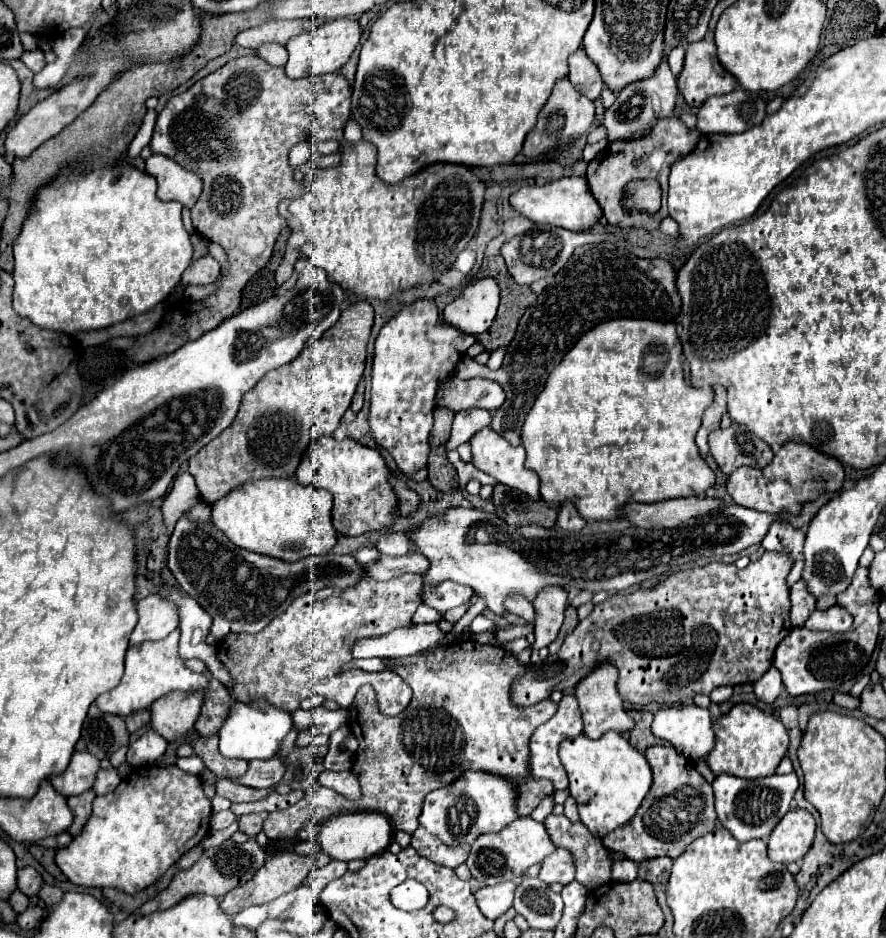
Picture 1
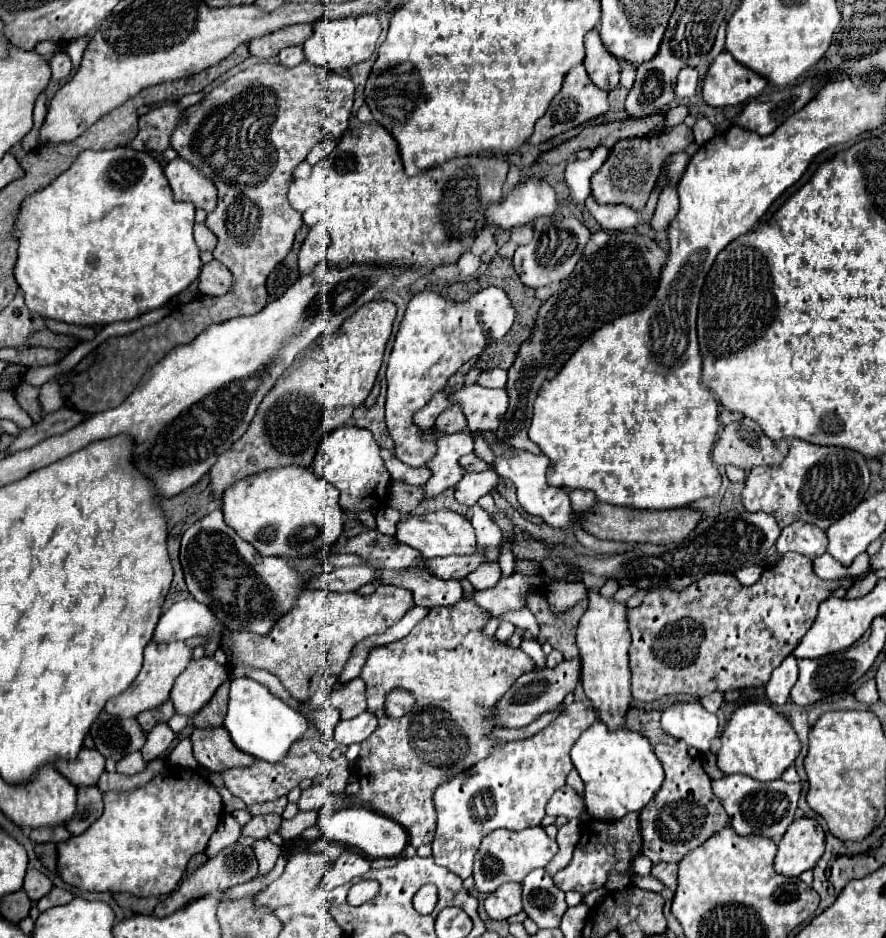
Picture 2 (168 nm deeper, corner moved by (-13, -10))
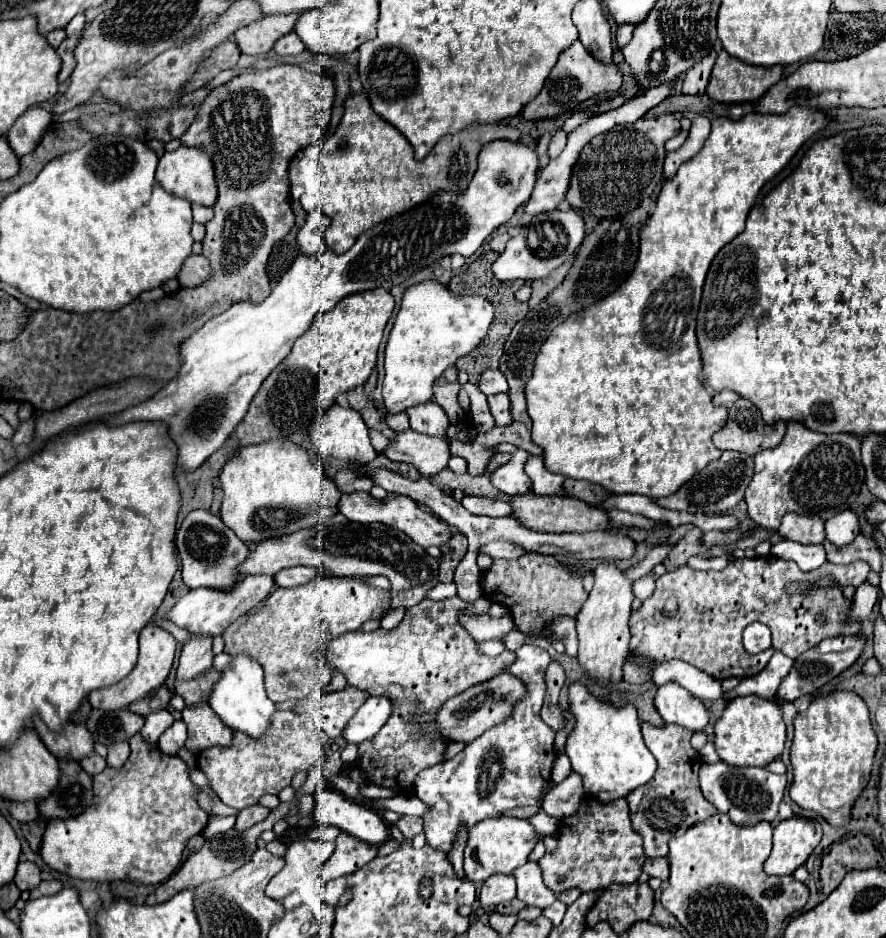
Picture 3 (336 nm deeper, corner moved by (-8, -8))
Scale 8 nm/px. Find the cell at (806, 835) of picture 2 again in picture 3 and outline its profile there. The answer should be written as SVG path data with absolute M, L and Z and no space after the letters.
M793 816L781 820L773 830L773 850L765 862L765 872L771 876L793 874L805 864L809 854L821 842L821 826L809 818Z

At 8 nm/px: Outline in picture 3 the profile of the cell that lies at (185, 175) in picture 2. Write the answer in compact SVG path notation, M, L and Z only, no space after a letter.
M179 146L175 152L165 152L163 158L159 160L157 172L155 172L157 182L163 186L165 192L185 198L193 204L201 206L213 206L217 200L217 184L215 184L215 172L213 172L213 162L209 156L199 150L199 148L189 148L189 146Z

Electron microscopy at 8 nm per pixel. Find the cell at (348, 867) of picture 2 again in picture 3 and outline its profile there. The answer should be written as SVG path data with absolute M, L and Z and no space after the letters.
M341 832L337 836L335 844L337 844L337 848L335 848L333 856L321 866L319 876L323 882L353 874L377 856L377 846L367 846L365 842L359 842L357 838L351 838L345 832Z

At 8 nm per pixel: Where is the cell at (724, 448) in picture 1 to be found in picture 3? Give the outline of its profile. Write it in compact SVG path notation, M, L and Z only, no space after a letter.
M739 398L729 408L729 418L723 430L713 434L713 444L719 450L733 450L741 454L755 456L761 450L775 448L785 436L785 424L767 426L759 410Z

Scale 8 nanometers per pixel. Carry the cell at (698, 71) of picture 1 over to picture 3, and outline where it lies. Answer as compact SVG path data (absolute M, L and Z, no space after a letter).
M721 50L711 72L707 96L715 102L753 102L777 84L779 78L781 66L749 66Z

